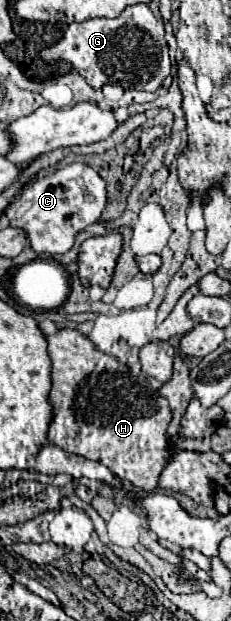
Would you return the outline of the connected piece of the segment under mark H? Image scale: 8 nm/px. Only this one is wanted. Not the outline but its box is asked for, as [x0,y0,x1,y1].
[46,328,172,492]

